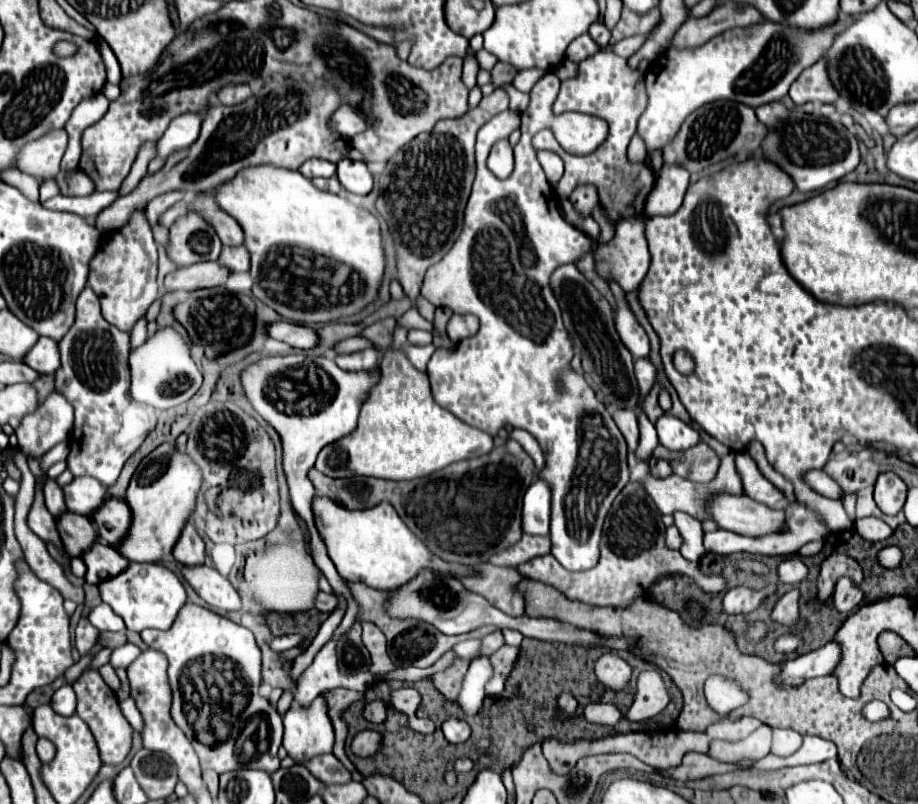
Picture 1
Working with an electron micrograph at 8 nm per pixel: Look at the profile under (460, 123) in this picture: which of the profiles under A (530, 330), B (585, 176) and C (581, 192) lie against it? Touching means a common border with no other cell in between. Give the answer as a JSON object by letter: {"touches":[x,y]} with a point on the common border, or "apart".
{"A":{"touches":[464,210]},"B":"apart","C":"apart"}

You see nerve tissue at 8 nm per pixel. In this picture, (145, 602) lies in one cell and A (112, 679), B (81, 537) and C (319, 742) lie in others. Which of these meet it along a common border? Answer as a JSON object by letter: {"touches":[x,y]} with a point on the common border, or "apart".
{"A":"apart","B":"apart","C":"apart"}

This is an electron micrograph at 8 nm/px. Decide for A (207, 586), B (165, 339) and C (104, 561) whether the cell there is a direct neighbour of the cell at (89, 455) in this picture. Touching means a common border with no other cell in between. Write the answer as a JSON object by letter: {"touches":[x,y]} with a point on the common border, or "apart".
{"A":"apart","B":{"touches":[129,387]},"C":"apart"}

